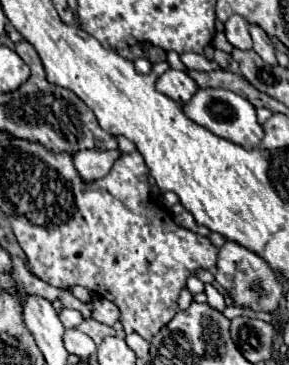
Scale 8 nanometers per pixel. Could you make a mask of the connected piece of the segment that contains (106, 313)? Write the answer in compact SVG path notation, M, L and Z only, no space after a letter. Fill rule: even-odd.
M93 296L91 306L93 306L93 310L91 310L93 320L97 320L101 324L107 324L107 326L113 326L119 320L119 308L113 302L109 302L105 298L99 298L99 296Z

